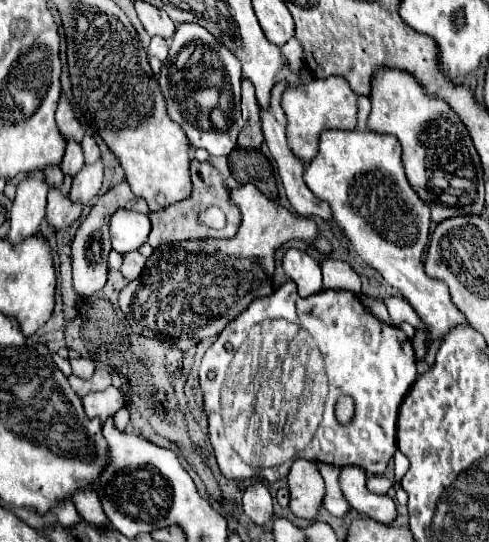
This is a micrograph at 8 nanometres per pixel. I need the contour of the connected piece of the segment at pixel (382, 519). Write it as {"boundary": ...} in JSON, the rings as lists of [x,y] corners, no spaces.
{"boundary":[[[355,465],[341,467],[339,485],[351,509],[367,515],[379,523],[391,523],[395,519],[395,503],[387,495],[375,495],[365,487],[367,473]]]}

